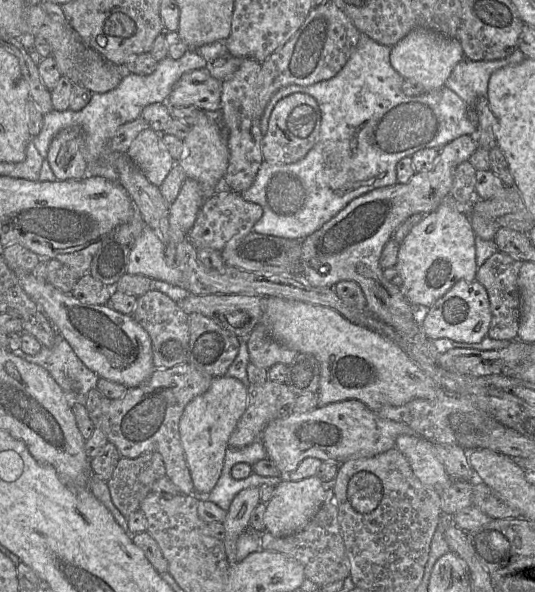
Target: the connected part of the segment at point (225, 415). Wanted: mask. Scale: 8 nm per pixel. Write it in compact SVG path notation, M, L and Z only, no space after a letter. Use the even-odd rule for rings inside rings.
M213 377L208 390L190 401L179 422L180 440L194 493L207 496L215 487L223 468L228 440L247 407L247 385L233 377Z

